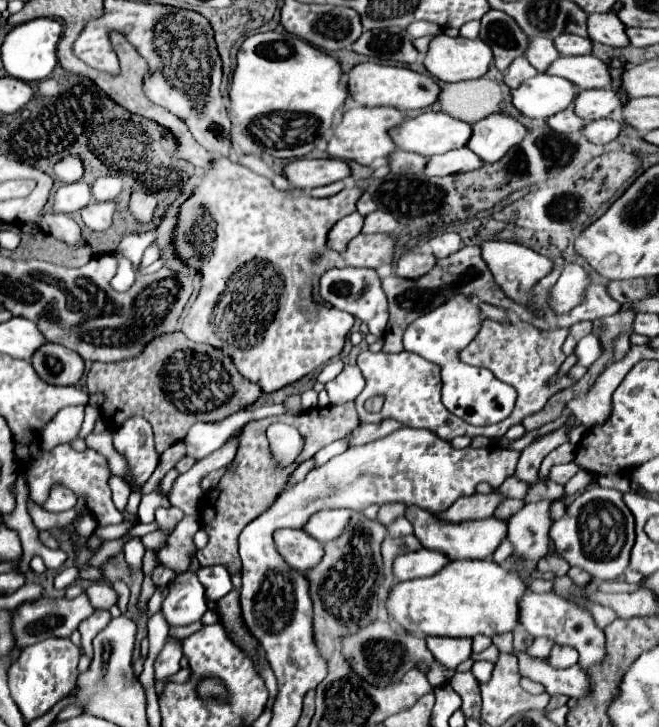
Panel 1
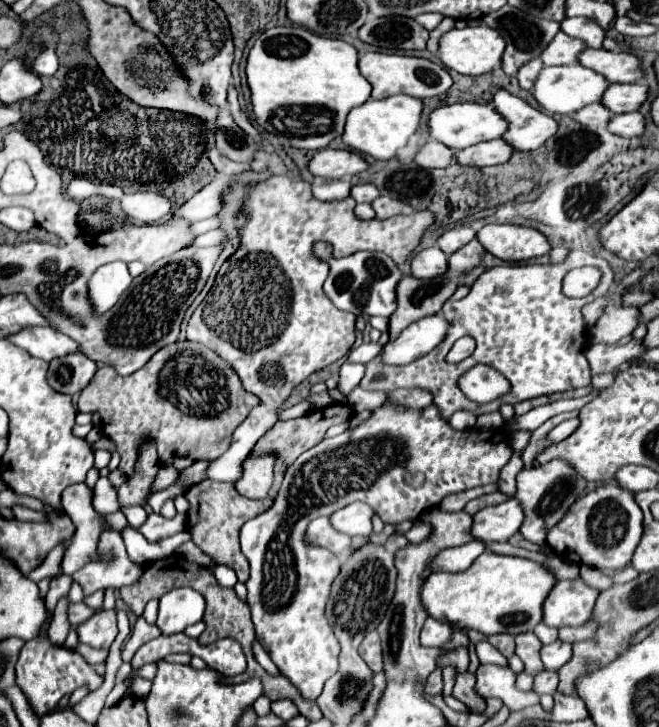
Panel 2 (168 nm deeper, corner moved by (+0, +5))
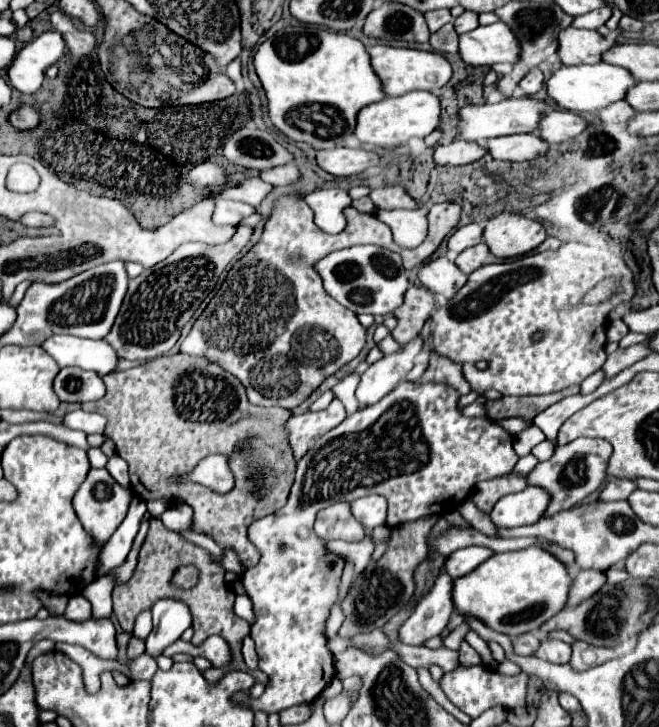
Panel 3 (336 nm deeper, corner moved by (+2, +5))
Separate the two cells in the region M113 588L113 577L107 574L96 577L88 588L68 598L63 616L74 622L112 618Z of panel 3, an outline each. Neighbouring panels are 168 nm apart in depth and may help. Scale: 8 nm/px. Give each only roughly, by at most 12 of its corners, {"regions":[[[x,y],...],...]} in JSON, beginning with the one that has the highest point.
{"regions":[[[96,577],[80,594],[93,619],[112,618],[113,577]],[[81,594],[68,598],[63,616],[74,622],[92,618],[91,603]]]}

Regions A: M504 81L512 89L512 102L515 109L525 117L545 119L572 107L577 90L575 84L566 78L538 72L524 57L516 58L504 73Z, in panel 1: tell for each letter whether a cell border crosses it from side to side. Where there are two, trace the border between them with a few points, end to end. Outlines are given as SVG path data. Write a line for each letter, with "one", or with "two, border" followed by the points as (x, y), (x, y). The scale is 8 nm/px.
A: two, border (537, 71), (530, 78), (512, 89)

